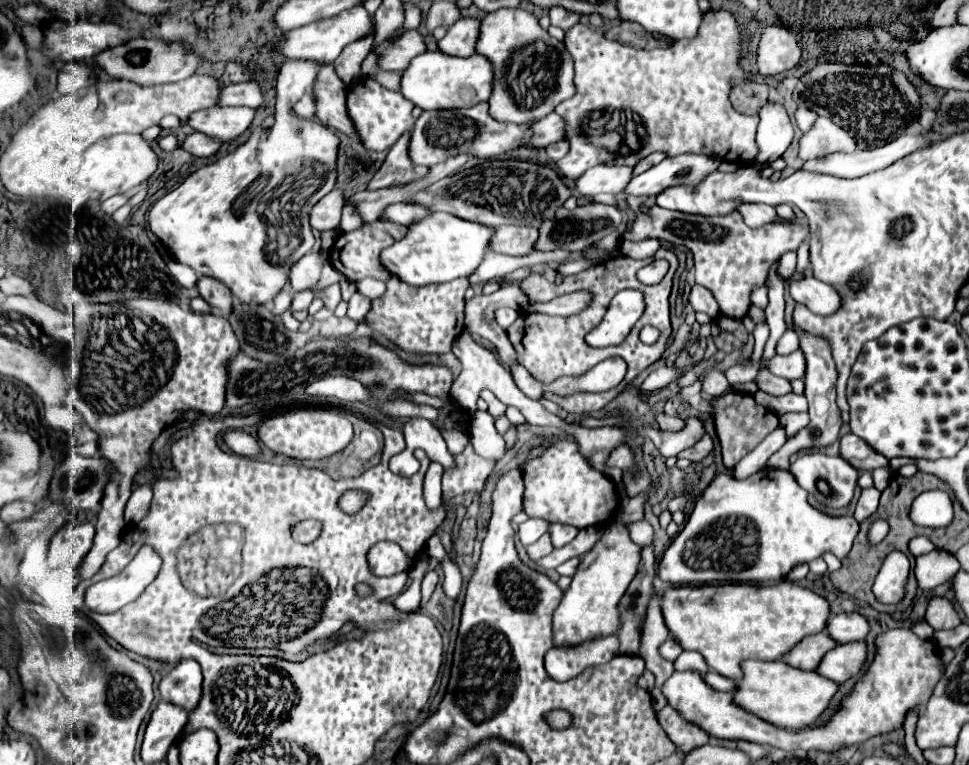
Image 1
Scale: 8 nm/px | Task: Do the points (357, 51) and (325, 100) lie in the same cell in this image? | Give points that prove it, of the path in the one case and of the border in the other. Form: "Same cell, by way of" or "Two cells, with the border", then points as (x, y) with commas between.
Two cells, with the border (333, 64), (335, 72), (339, 74), (341, 80), (344, 82), (344, 85), (347, 88)

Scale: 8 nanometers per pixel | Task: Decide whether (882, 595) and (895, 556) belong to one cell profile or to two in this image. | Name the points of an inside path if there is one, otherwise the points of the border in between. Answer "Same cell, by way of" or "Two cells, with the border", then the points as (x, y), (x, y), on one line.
Same cell, by way of (888, 576)

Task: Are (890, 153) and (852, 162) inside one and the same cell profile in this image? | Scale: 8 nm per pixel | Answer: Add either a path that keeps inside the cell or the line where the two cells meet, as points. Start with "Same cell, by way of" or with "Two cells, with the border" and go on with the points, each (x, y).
Same cell, by way of (871, 162)

